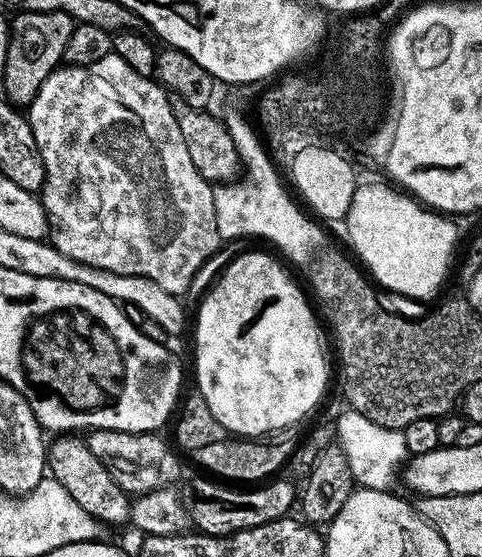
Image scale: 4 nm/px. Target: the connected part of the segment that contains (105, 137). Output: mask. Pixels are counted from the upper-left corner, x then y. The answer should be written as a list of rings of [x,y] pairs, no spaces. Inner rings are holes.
[[[112,53],[87,67],[59,66],[58,70],[53,71],[47,77],[44,85],[40,85],[40,93],[36,93],[36,97],[30,102],[28,118],[46,170],[46,182],[42,184],[40,198],[46,210],[46,219],[50,222],[49,242],[53,243],[56,249],[60,249],[60,253],[64,253],[64,257],[72,257],[72,261],[80,261],[84,265],[92,265],[96,269],[104,269],[117,275],[148,277],[148,281],[156,281],[156,285],[168,289],[168,293],[182,297],[189,289],[190,282],[193,281],[194,274],[198,271],[198,266],[205,259],[213,257],[214,250],[217,249],[218,243],[220,244],[220,236],[216,225],[214,187],[198,172],[196,165],[192,165],[188,145],[184,145],[184,136],[176,125],[176,117],[172,117],[170,100],[171,96],[151,76],[136,73],[136,69],[132,69],[132,65],[126,64],[120,56]],[[82,85],[84,87],[88,85],[86,93],[90,93],[90,97],[96,91],[96,87],[102,89],[100,105],[84,101],[84,99],[76,99],[76,97],[82,97]]]

